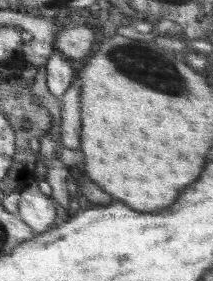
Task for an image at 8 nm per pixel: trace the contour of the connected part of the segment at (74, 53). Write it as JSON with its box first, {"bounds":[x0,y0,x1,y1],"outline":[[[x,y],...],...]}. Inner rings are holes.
{"bounds":[54,25,95,58],"outline":[[[85,25],[67,26],[61,29],[54,38],[55,50],[68,58],[83,58],[91,53],[95,34]]]}

